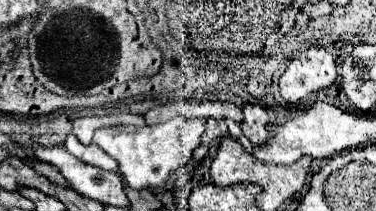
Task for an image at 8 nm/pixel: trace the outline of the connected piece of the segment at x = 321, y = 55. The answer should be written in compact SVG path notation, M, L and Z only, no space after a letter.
M324 48L300 52L280 76L280 94L286 102L296 104L304 96L324 90L336 80L336 60Z

